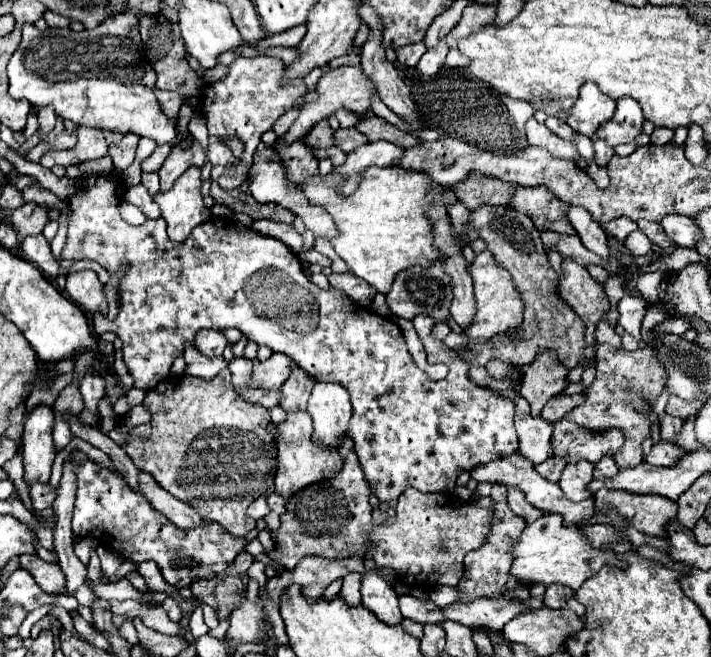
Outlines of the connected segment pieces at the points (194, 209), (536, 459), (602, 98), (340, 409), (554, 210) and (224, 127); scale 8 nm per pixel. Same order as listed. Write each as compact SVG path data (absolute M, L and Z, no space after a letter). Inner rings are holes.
M187 168L167 192L157 192L153 200L167 220L167 234L173 242L183 242L189 230L211 218L211 210L201 196L201 168Z
M515 396L515 430L519 436L519 448L517 452L523 454L529 462L541 464L551 456L551 422L543 420L541 416L533 418L529 414L529 404L521 398Z
M587 82L573 108L569 108L567 124L583 136L593 136L597 128L615 114L615 100L599 90L595 82Z
M317 382L307 412L313 418L313 438L323 446L337 446L351 418L349 394L337 382Z
M515 186L511 208L527 214L539 232L553 230L559 234L575 234L573 226L563 218L563 206L545 186Z
M267 54L259 56L237 56L229 64L229 72L223 80L207 84L203 88L201 110L209 128L209 162L211 162L211 180L221 188L233 190L239 188L249 174L253 152L261 142L261 134L271 130L275 120L293 108L295 100L307 94L303 78L295 78L285 84L285 64L283 60ZM225 138L239 138L243 142L243 156L235 158L231 148L223 142Z

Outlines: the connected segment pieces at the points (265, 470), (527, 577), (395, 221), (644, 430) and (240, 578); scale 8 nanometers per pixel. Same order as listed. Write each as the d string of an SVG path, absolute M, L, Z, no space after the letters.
M227 368L209 382L193 376L165 380L147 392L143 404L151 410L153 420L133 428L127 438L127 454L133 464L151 474L169 494L199 510L205 520L219 522L231 536L243 538L253 530L255 522L245 516L245 510L253 500L273 488L275 478L275 442L271 442L271 434L265 432L267 422L271 422L267 410L239 400L239 394L231 390L231 374Z
M545 514L539 520L535 520L533 524L529 524L521 532L519 542L513 544L509 552L513 556L511 576L525 586L563 584L563 586L577 590L595 570L599 570L599 566L617 562L615 552L593 550L585 542L583 534L579 534L579 530L571 530L571 526L563 524L563 518L559 514Z
M369 166L363 180L357 184L357 190L347 196L341 192L343 184L345 178L341 174L317 174L309 176L301 190L311 206L321 206L331 214L337 226L337 236L327 240L355 276L369 282L377 292L387 294L399 270L429 266L433 260L441 258L433 244L431 224L427 222L423 206L439 192L443 194L445 206L457 200L455 194L451 194L451 188L439 188L439 184L429 180L423 172L379 166Z
M609 344L597 346L595 370L597 376L585 396L585 402L571 410L565 418L591 432L603 434L613 428L623 432L623 447L613 458L619 469L634 468L643 462L643 440L651 436L649 412L653 410L653 404L663 390L663 370L659 370L659 366L651 368L651 356L647 356L647 348L629 352L625 348L613 348Z
M241 552L235 562L231 562L221 574L209 578L209 580L197 580L191 584L193 598L209 604L219 620L225 620L235 606L239 606L245 598L247 590L247 568L251 566L253 556L247 552Z

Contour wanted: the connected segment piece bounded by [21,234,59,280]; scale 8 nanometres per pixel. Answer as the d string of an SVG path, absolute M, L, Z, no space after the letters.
M43 234L23 238L21 252L23 252L23 258L27 262L31 262L33 266L37 266L43 272L43 276L47 276L49 280L57 278L57 274L59 274L59 262L51 254L49 242L43 238Z

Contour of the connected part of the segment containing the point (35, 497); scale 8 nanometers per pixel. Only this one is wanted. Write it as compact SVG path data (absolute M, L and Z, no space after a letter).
M33 482L31 490L29 490L31 502L35 510L45 510L51 508L53 498L55 498L55 488L51 488L49 484L41 484L41 482Z

